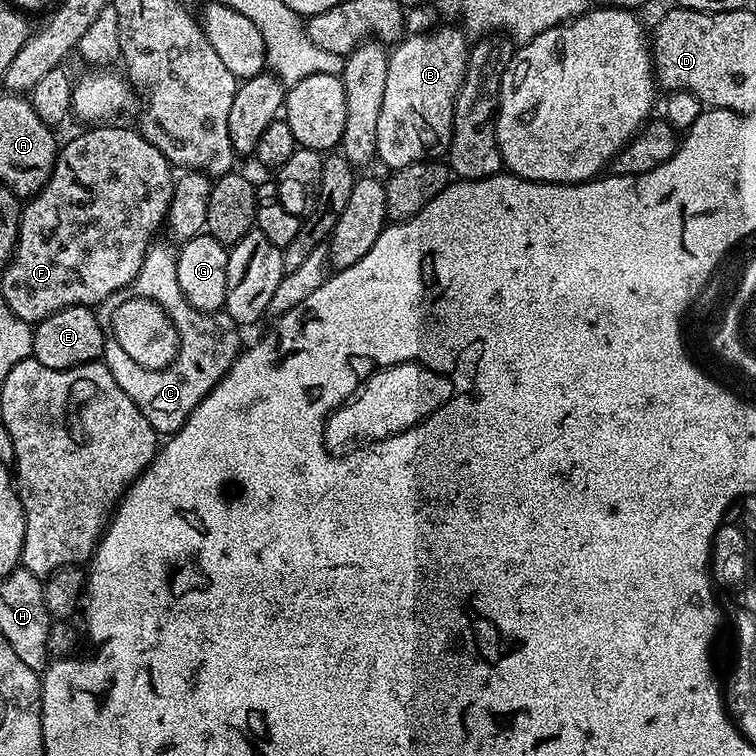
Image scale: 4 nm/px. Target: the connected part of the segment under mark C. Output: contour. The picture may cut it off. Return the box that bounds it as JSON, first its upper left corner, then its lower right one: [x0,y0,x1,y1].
[98,244,242,434]

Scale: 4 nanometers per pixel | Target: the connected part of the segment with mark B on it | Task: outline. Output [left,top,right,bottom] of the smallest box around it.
[376,26,470,170]

